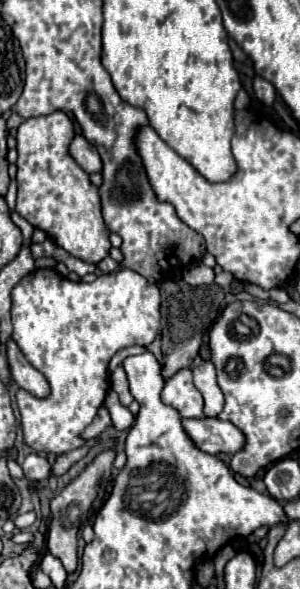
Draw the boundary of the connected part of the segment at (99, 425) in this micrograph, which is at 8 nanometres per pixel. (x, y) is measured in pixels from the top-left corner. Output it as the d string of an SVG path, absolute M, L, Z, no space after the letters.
M102 407L100 411L98 411L98 415L96 415L96 419L92 421L92 425L84 431L84 439L92 439L92 437L96 437L96 435L100 435L104 429L108 429L112 425L112 419L110 419L110 411L106 409L106 407Z

